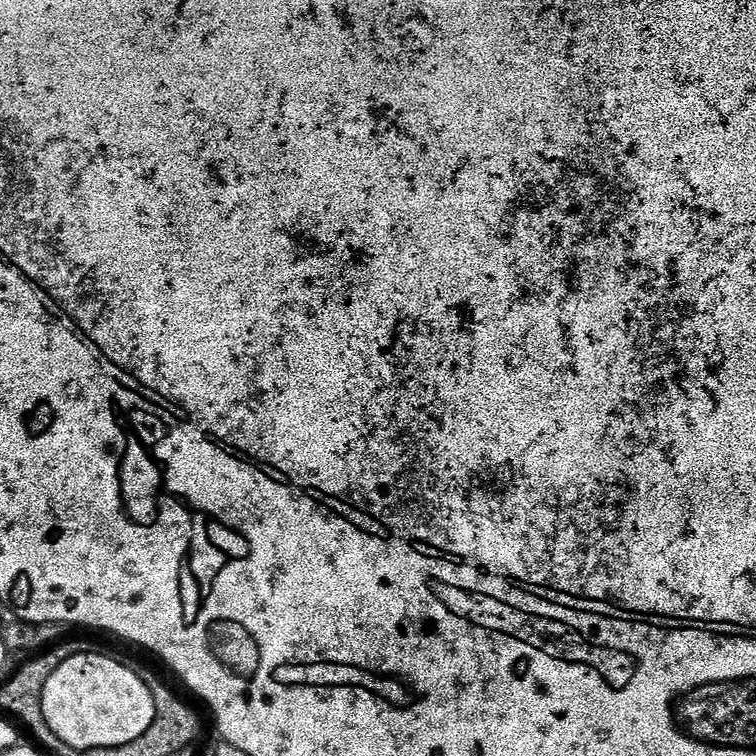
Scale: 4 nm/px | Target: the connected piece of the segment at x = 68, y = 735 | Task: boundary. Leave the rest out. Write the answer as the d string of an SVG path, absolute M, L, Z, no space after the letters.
M84 650L77 651L74 658L66 658L40 690L40 706L46 726L50 726L66 746L80 752L91 748L126 746L136 738L142 738L155 720L155 704L148 681L141 678L135 667L127 668L112 656L99 656L96 652Z

